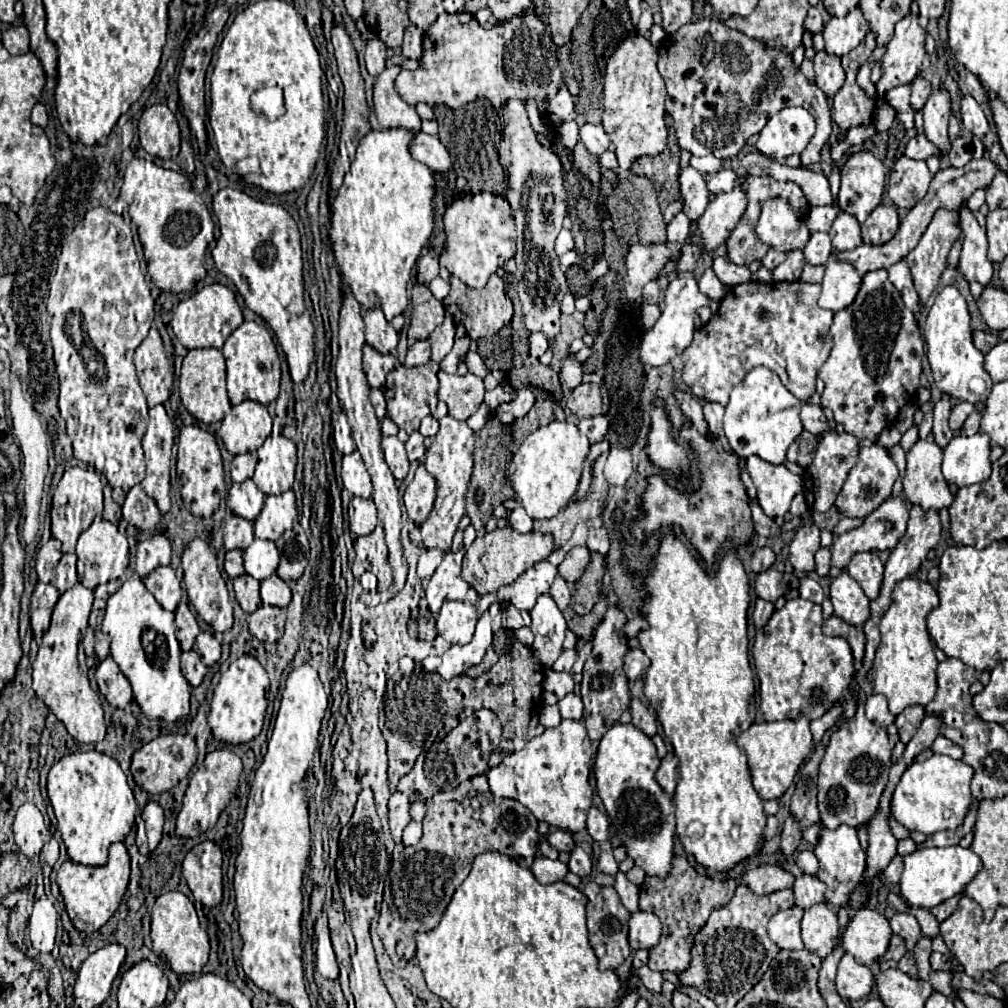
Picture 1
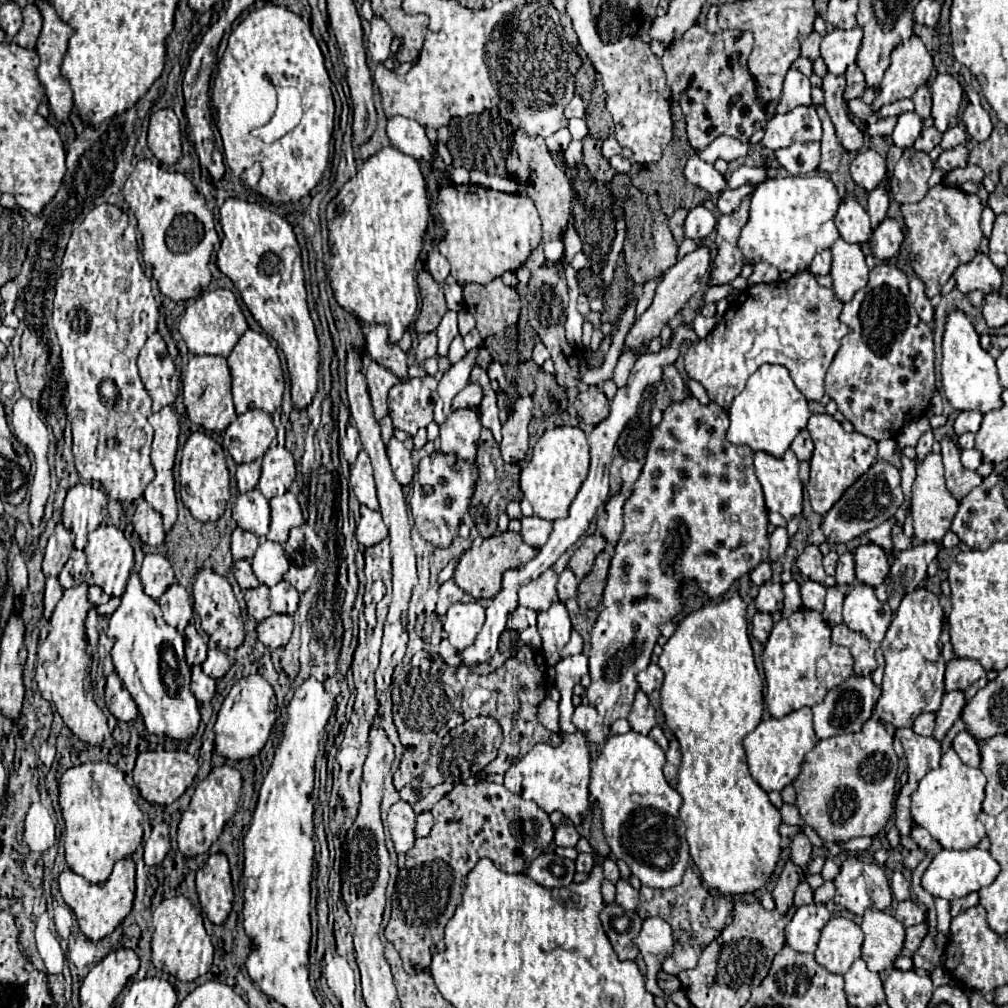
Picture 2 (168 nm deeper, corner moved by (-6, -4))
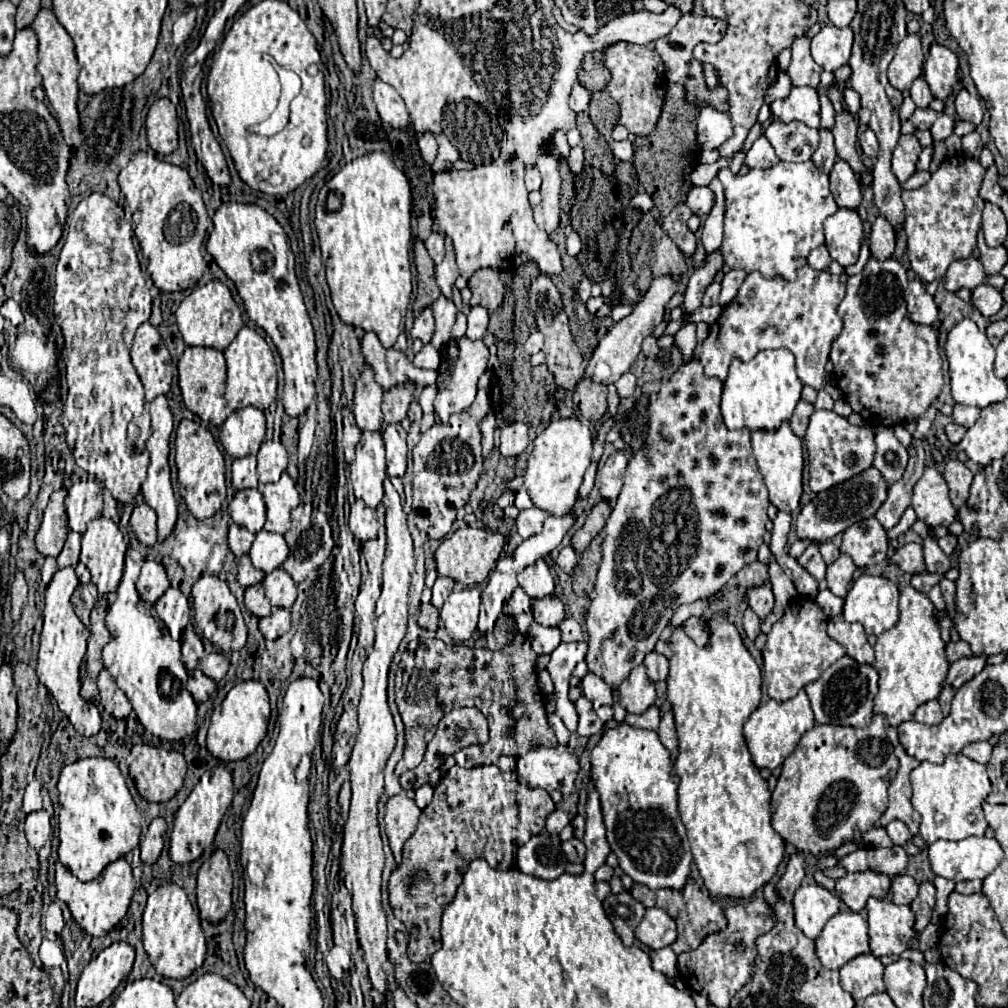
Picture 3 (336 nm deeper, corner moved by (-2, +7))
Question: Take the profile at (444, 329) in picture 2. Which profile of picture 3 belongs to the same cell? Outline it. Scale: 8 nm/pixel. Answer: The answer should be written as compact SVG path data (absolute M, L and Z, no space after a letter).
M446 238L446 258L436 266L436 282L442 290L442 296L452 300L452 288L454 288L454 280L458 278L458 268L454 262L454 250L450 240Z

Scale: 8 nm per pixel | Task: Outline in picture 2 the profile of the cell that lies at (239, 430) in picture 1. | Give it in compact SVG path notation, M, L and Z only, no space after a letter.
M250 409L244 415L238 415L224 431L224 447L240 465L262 459L274 437L276 427L272 417L264 411Z

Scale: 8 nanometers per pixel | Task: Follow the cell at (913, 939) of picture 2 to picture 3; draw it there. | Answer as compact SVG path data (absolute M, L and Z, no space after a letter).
M920 884L920 894L918 898L910 904L912 912L914 912L914 930L920 934L928 924L930 924L930 914L932 914L932 906L934 906L934 900L936 900L936 890L934 890L934 884Z

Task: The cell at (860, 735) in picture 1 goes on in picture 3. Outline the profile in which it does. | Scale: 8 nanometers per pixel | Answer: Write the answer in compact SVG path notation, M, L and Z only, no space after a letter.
M876 714L868 726L864 728L850 728L850 726L832 726L832 724L826 724L826 726L814 726L812 730L808 730L802 740L798 742L796 750L786 758L786 762L782 764L782 774L778 778L778 784L776 784L776 790L772 792L772 806L774 806L774 816L772 816L772 826L774 830L786 840L790 842L792 846L796 846L800 852L812 852L812 854L826 854L834 848L840 848L846 840L852 840L854 836L862 834L862 832L868 832L874 822L886 812L886 800L888 800L888 788L896 776L896 770L898 770L898 758L894 756L894 746L890 744L890 740L886 738L886 726L884 726L884 716L882 714Z

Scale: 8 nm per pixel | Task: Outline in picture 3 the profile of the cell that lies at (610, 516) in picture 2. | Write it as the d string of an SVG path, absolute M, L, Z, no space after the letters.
M616 452L612 454L604 468L602 468L602 486L600 486L600 496L610 504L614 506L614 500L618 498L618 492L622 488L622 478L624 478L624 472L626 472L626 456L624 452Z

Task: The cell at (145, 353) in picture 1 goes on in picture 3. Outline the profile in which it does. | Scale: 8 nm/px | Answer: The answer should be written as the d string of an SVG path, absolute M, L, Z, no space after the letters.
M144 322L136 330L130 354L146 390L146 402L160 394L168 394L174 372L171 355L160 332L150 322Z

